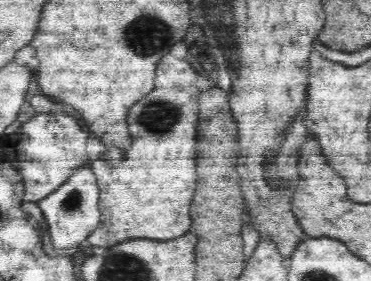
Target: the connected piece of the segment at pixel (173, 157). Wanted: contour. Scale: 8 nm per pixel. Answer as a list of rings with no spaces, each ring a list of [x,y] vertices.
[[[171,52],[165,54],[157,66],[155,66],[155,88],[145,94],[137,104],[133,104],[127,112],[127,126],[131,132],[131,148],[123,160],[105,158],[105,151],[100,154],[103,158],[90,161],[93,171],[96,172],[101,184],[100,191],[100,219],[101,222],[89,233],[86,238],[87,248],[110,248],[120,243],[125,238],[146,238],[167,240],[177,238],[185,234],[191,226],[189,218],[189,204],[195,194],[195,164],[193,164],[193,138],[197,132],[200,106],[197,103],[200,95],[197,72],[191,67],[189,60],[175,58]]]

